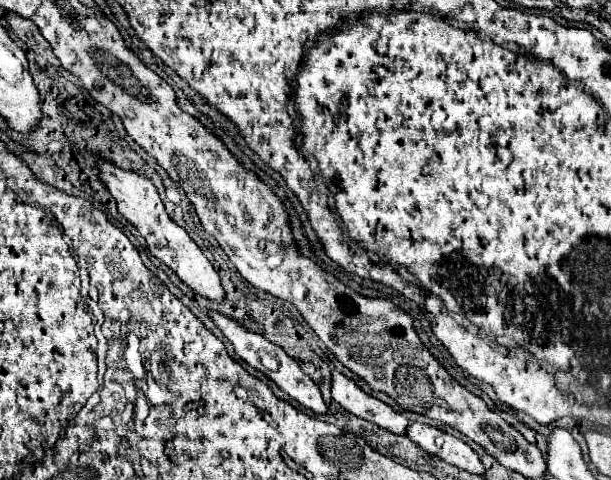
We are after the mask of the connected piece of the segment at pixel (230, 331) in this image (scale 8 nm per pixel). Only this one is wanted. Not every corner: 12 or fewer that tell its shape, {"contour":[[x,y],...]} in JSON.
{"contour":[[211,311],[253,369],[313,413],[329,413],[299,363],[263,335]]}

